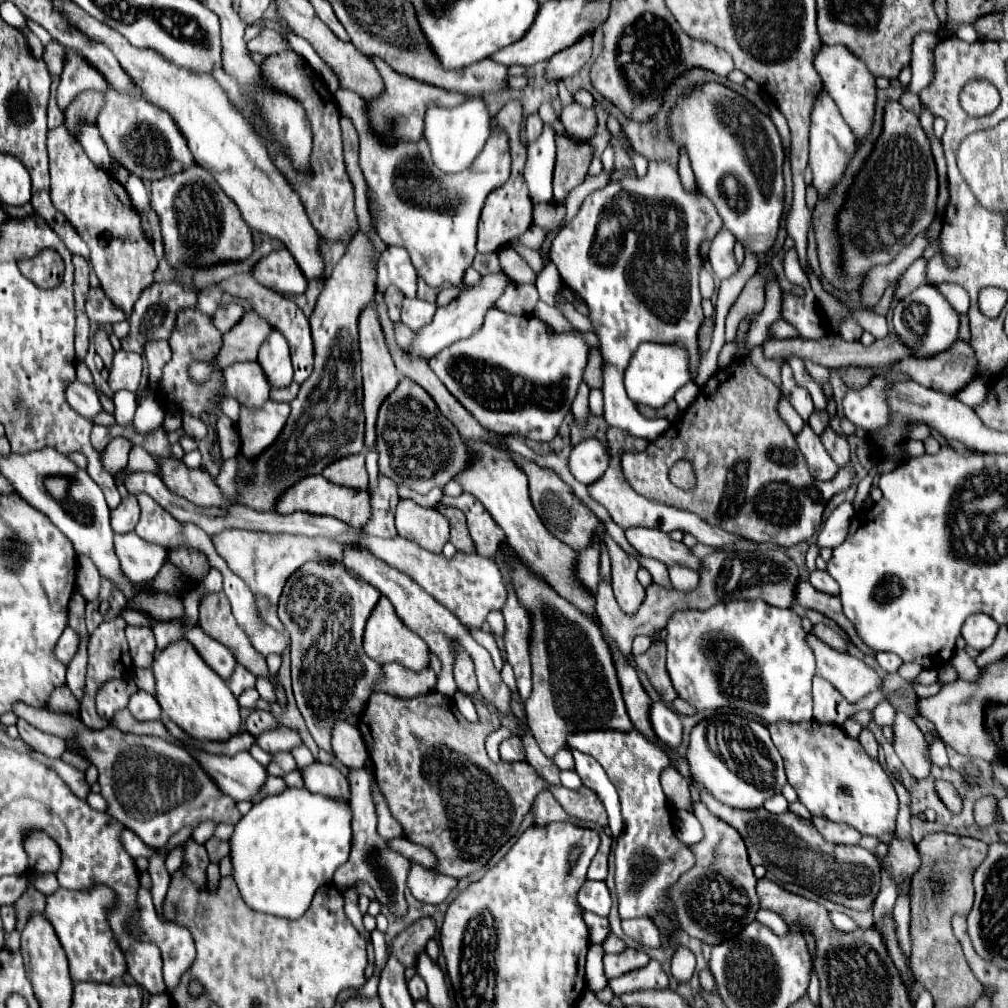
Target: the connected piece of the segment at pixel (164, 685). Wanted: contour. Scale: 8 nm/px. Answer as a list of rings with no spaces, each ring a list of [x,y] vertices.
[[[177,641],[163,649],[151,665],[157,681],[155,697],[167,713],[167,717],[177,723],[189,737],[197,741],[229,741],[241,729],[239,703],[227,683],[195,653],[189,641]]]

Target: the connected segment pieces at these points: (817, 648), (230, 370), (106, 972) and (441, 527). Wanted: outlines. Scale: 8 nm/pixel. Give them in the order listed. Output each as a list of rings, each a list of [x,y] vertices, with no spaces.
[[[813,633],[807,635],[807,645],[815,655],[815,675],[823,677],[851,703],[863,699],[867,693],[881,687],[881,677],[877,671],[867,667],[863,661],[839,653],[819,641]]]
[[[257,361],[233,363],[223,371],[227,381],[227,393],[239,401],[243,407],[261,407],[269,399],[269,381],[261,373]]]
[[[97,887],[91,891],[59,889],[45,901],[45,919],[53,925],[69,959],[73,981],[99,981],[109,983],[125,973],[125,957],[113,939],[105,911],[113,905],[115,893],[109,887]]]
[[[401,501],[397,505],[395,527],[399,537],[431,553],[441,553],[443,545],[449,541],[449,521],[439,511],[421,507],[413,501]]]

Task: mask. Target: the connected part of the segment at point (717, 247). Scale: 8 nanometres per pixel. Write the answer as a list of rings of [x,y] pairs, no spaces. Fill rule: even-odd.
[[[721,229],[715,235],[715,239],[711,241],[707,259],[709,259],[715,275],[721,279],[727,279],[727,277],[731,277],[731,273],[737,271],[735,257],[733,257],[733,235],[727,229]]]

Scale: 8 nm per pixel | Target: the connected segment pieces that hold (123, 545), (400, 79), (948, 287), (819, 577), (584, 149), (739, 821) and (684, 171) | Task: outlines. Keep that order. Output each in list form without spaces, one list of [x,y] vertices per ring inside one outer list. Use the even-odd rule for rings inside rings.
[[[135,531],[129,535],[115,535],[115,551],[123,571],[137,585],[151,581],[167,561],[167,551],[163,547],[141,541]]]
[[[373,59],[373,63],[385,81],[385,91],[377,101],[369,103],[369,117],[371,117],[373,131],[387,143],[417,141],[423,135],[425,109],[429,109],[429,105],[455,107],[457,103],[469,99],[469,97],[465,97],[465,93],[449,93],[447,89],[437,89],[435,85],[411,79],[407,75],[399,75],[389,65],[385,65],[385,61],[381,61],[381,59]]]
[[[943,283],[937,286],[937,289],[959,314],[968,312],[970,299],[967,292],[962,287],[952,283]]]
[[[815,569],[813,573],[811,573],[811,585],[817,589],[817,591],[823,591],[823,593],[829,593],[829,595],[837,595],[837,589],[839,589],[839,585],[833,581],[833,577],[829,577],[829,573],[827,571],[819,571],[819,569]]]
[[[563,135],[555,137],[557,143],[557,163],[555,163],[555,177],[553,177],[553,199],[561,203],[567,193],[583,183],[587,177],[589,163],[593,159],[593,149],[583,143],[575,145]]]
[[[699,789],[701,803],[717,815],[717,819],[733,825],[745,847],[749,849],[749,863],[753,867],[763,865],[767,875],[781,881],[781,883],[797,883],[833,903],[845,905],[855,911],[869,911],[879,895],[879,881],[881,881],[881,863],[875,853],[863,849],[861,845],[831,845],[823,839],[823,835],[811,825],[811,821],[797,817],[795,813],[787,811],[781,815],[773,815],[767,809],[759,807],[753,811],[733,809],[721,805],[713,795]]]
[[[685,149],[679,151],[679,165],[677,165],[677,169],[679,169],[679,177],[681,177],[683,187],[685,187],[687,191],[697,189],[697,187],[695,187],[695,177],[693,177],[693,171],[691,171],[691,161],[689,161],[689,155],[687,155]]]

